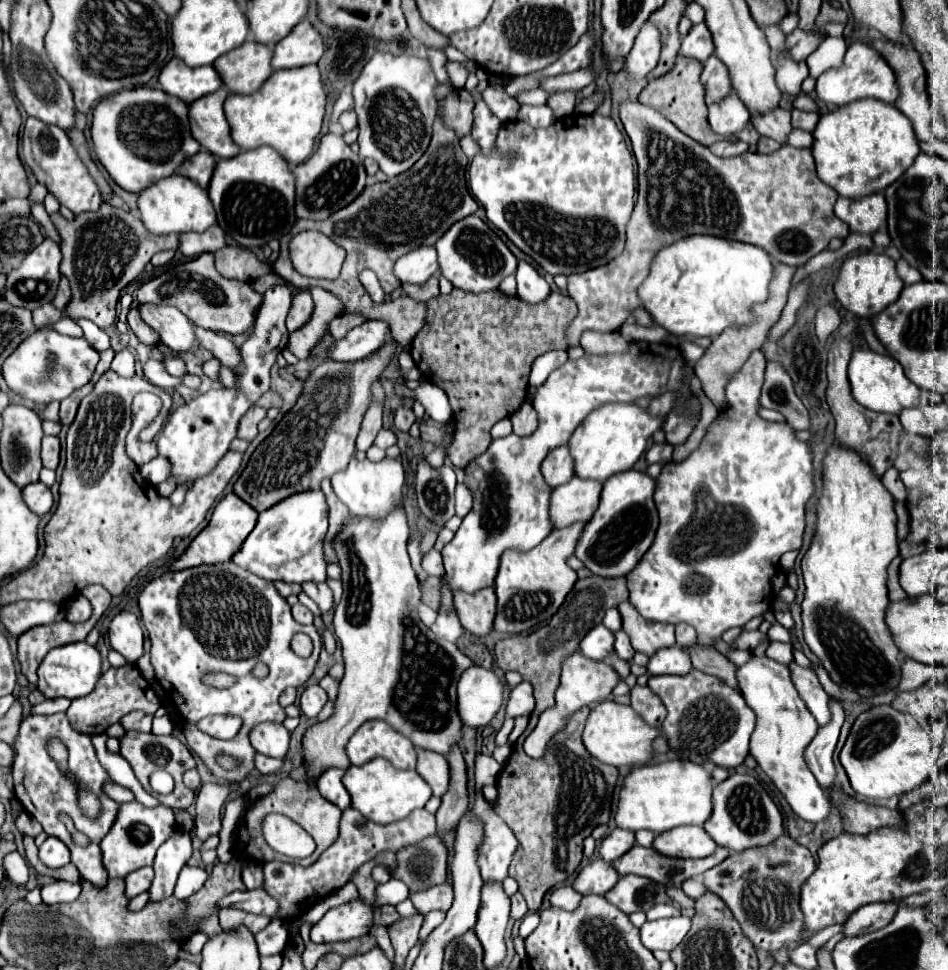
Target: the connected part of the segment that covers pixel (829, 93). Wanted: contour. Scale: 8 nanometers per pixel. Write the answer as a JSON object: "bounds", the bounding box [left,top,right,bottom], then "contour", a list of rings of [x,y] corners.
{"bounds":[817,42,899,106],"contour":[[[853,42],[847,48],[847,54],[843,58],[843,64],[839,68],[831,68],[823,72],[817,78],[817,98],[823,100],[825,104],[833,106],[843,106],[859,98],[875,98],[887,104],[895,102],[895,96],[899,96],[899,88],[895,84],[895,74],[891,72],[889,64],[875,52],[875,48],[863,44],[863,42]]]}

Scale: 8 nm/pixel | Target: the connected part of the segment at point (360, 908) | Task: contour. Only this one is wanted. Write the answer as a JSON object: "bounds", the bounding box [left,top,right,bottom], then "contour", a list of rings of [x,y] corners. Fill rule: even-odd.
{"bounds":[311,900,373,944],"contour":[[[353,900],[351,904],[327,912],[311,928],[311,940],[319,944],[319,942],[339,942],[359,938],[367,934],[371,918],[373,918],[371,908],[361,900]]]}

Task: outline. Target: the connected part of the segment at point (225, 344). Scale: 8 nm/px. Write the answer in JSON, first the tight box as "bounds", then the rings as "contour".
{"bounds":[197,328,243,370],"contour":[[[197,328],[197,336],[199,336],[199,344],[203,344],[207,350],[211,350],[213,356],[223,362],[223,366],[237,370],[243,364],[241,352],[231,340],[223,338],[221,334],[215,334],[211,330],[203,330],[203,328]]]}

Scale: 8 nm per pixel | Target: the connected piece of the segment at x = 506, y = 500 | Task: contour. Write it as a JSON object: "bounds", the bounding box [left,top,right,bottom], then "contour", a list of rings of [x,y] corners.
{"bounds":[441,342,689,592],"contour":[[[633,342],[629,354],[605,354],[605,356],[591,356],[585,354],[579,360],[569,360],[563,368],[557,368],[549,378],[543,388],[537,390],[533,398],[533,408],[539,416],[539,428],[531,436],[515,436],[511,434],[509,438],[499,438],[493,440],[489,450],[469,462],[465,468],[465,486],[473,494],[473,508],[471,512],[463,518],[459,530],[455,532],[455,538],[445,544],[441,550],[443,564],[445,564],[445,578],[449,584],[449,590],[461,590],[461,592],[479,592],[483,588],[493,586],[499,558],[507,548],[519,548],[519,550],[531,550],[535,548],[549,532],[553,530],[551,518],[549,518],[549,506],[551,506],[551,488],[543,480],[541,474],[541,462],[545,456],[565,444],[573,430],[583,422],[583,418],[599,408],[599,404],[605,402],[631,402],[643,396],[659,396],[669,390],[689,390],[687,384],[683,384],[683,368],[689,366],[681,354],[679,348],[673,348],[669,344],[651,344],[651,342]]]}

